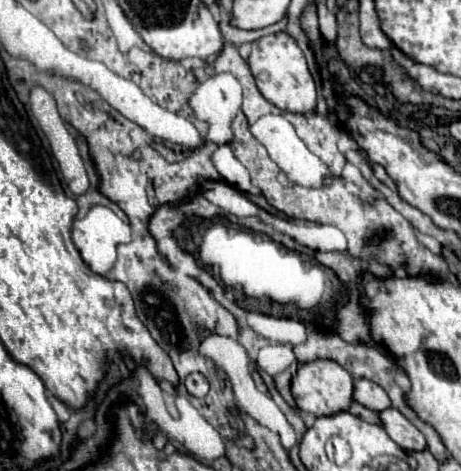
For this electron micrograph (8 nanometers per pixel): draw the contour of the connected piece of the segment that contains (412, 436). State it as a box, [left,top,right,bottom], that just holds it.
[378,407,426,451]

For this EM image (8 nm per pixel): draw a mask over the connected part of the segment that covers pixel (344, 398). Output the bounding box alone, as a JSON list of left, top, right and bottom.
[290,359,352,417]

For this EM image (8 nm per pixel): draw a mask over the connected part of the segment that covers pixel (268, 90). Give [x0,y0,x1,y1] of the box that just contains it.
[248,33,316,113]

